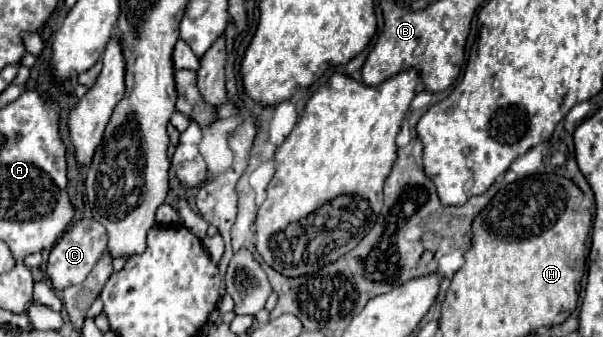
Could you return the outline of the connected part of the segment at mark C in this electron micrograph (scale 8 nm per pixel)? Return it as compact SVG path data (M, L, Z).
M82 218L74 222L50 250L48 276L52 280L52 286L56 290L64 290L66 286L80 284L90 274L90 270L96 266L98 258L102 258L102 254L106 252L106 244L108 244L108 236L102 224L98 224L92 218Z

